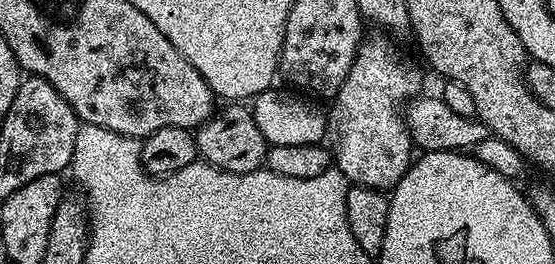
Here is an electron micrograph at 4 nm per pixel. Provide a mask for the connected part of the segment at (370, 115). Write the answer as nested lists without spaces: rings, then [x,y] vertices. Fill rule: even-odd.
[[[366,39],[357,49],[357,57],[353,59],[351,70],[347,70],[347,78],[341,83],[339,90],[333,93],[333,105],[327,108],[327,144],[335,167],[350,185],[392,190],[403,179],[414,155],[415,145],[405,127],[401,107],[407,98],[416,97],[422,91],[420,88],[420,74],[411,65],[404,64],[400,54],[387,41]]]

